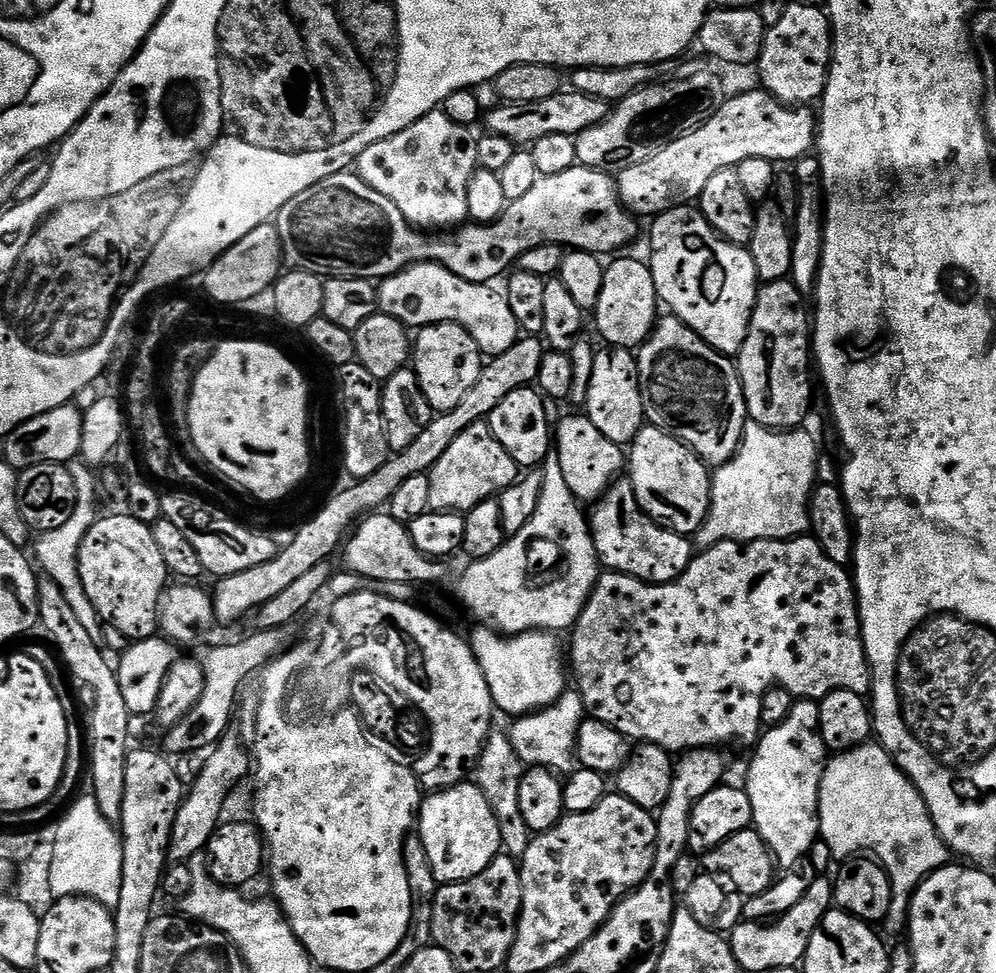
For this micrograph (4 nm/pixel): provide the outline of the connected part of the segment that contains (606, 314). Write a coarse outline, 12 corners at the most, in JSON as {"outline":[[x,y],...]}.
{"outline":[[649,265],[605,267],[594,311],[605,345],[639,349],[661,307]]}

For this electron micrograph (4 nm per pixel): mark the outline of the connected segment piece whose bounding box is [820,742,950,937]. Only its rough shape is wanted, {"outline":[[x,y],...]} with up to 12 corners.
{"outline":[[876,742],[824,765],[820,840],[892,883],[885,937],[950,860],[922,794]]}

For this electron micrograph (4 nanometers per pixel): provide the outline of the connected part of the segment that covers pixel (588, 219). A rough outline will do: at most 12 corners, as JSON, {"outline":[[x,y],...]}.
{"outline":[[348,170],[274,223],[289,269],[379,282],[431,262],[496,282],[559,244],[638,236],[615,179],[541,176],[494,223],[413,228]]}

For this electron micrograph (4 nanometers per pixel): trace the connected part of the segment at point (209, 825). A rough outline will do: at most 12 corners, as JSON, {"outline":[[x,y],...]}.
{"outline":[[228,732],[175,816],[169,865],[189,863],[222,822],[249,749]]}

